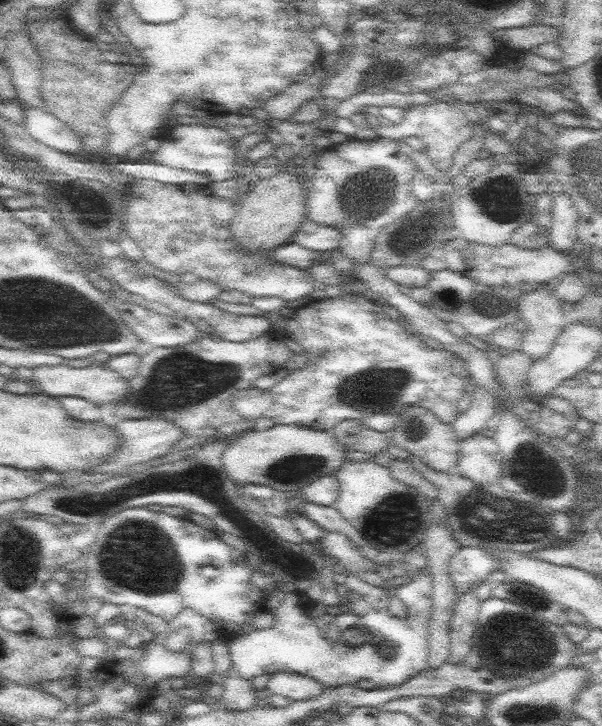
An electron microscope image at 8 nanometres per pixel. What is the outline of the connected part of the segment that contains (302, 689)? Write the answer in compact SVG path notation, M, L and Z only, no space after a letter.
M280 672L270 676L266 689L272 695L277 694L295 701L304 701L318 698L327 688L308 676L294 672Z

